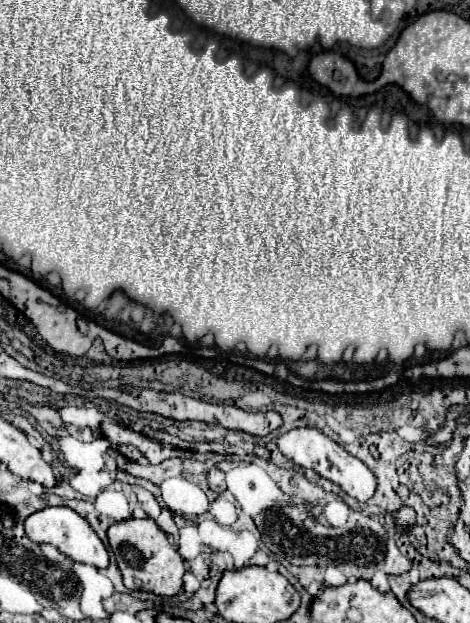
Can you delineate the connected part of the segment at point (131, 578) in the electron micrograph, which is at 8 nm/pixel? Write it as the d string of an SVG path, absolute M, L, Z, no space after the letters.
M130 517L126 521L118 521L108 527L110 549L116 555L118 569L122 573L124 585L132 591L152 591L156 595L176 595L182 589L182 575L186 573L184 559L178 555L176 547L172 547L166 539L166 533L154 523L154 519L136 519Z

